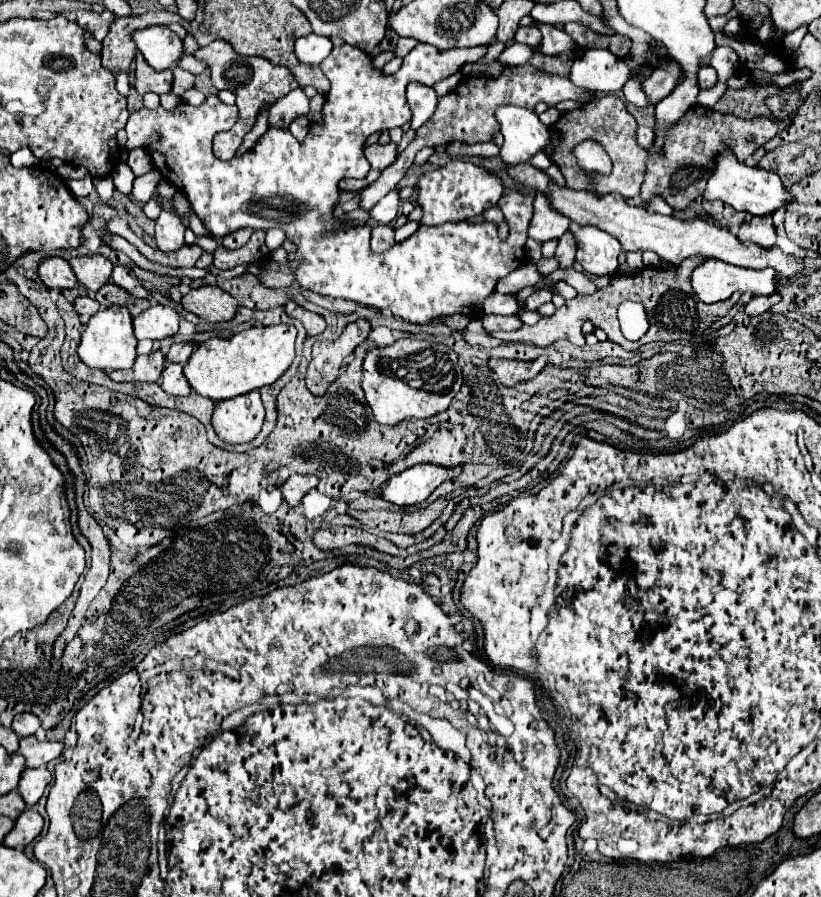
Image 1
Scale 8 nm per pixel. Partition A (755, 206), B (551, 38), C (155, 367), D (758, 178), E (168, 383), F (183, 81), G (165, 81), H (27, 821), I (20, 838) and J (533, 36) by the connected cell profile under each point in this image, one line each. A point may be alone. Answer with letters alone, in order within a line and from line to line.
A D
B
C
E
F
G
H I
J

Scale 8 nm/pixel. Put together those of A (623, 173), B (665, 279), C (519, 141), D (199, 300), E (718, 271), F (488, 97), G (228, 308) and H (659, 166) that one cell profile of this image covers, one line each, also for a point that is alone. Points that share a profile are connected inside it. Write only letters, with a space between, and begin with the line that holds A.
A
B
C
D G
E
F
H

